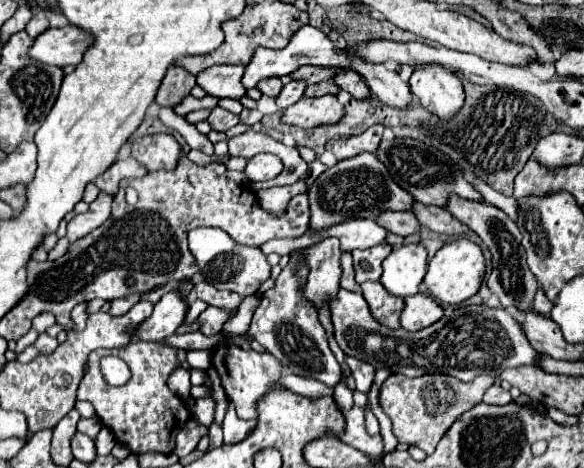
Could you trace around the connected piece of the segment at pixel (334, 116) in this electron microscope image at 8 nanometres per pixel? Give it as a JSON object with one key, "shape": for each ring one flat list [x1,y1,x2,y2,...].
{"shape":[[324,95,324,97,302,97,292,107,284,109,282,121,286,125,296,127,320,127,320,125,332,125,338,123,344,117,344,107,338,103,336,95]]}

